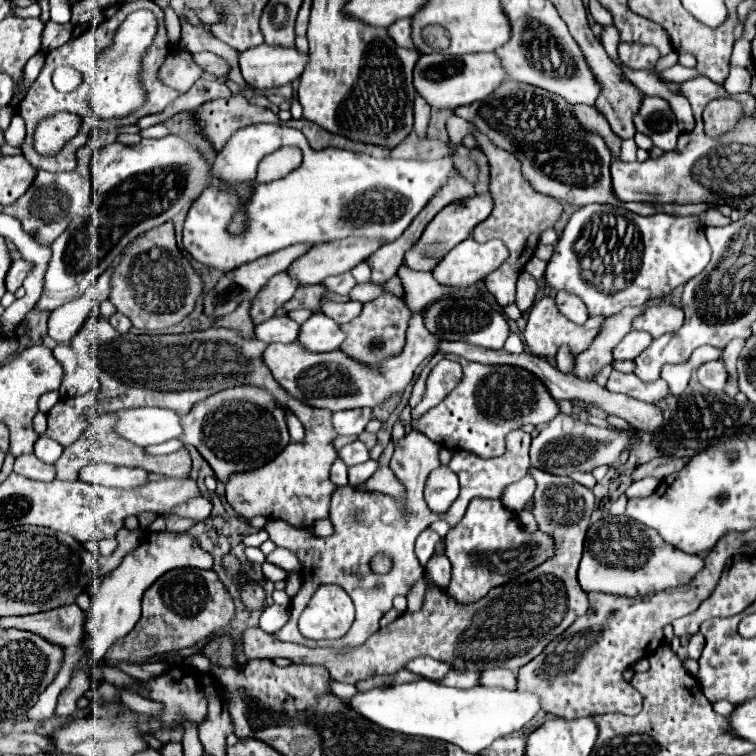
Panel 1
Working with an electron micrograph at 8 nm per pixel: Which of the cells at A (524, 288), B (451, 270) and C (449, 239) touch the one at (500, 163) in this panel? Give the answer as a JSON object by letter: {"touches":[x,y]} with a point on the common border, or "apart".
{"A":{"touches":[515,286]},"B":{"touches":[505,251]},"C":{"touches":[488,216]}}

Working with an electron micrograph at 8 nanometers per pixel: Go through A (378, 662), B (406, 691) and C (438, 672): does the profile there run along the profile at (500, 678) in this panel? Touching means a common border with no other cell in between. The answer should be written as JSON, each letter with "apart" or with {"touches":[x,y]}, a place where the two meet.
{"A":{"touches":[499,666]},"B":{"touches":[498,687]},"C":"apart"}

